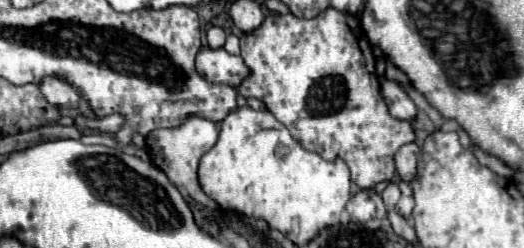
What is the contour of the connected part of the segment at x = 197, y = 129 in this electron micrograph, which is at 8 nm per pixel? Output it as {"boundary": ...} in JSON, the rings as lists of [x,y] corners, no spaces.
{"boundary":[[[189,115],[185,119],[185,123],[181,123],[179,127],[155,129],[145,137],[147,145],[151,145],[153,161],[167,173],[171,183],[177,187],[185,187],[185,191],[189,193],[191,199],[195,199],[197,203],[203,203],[209,209],[217,209],[217,203],[211,201],[201,191],[199,181],[197,181],[197,165],[199,165],[199,159],[203,157],[203,153],[207,153],[217,143],[217,135],[219,135],[219,123],[205,119],[205,117],[199,117],[199,115]]]}

